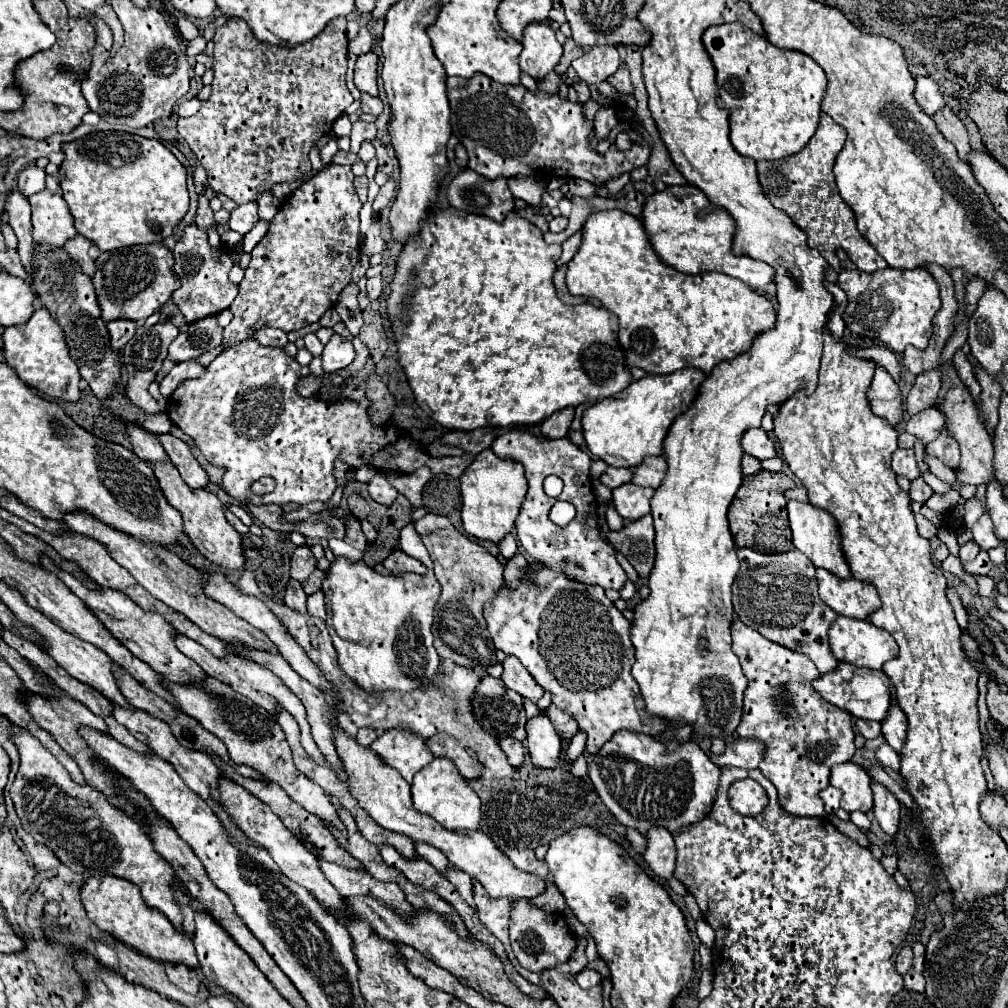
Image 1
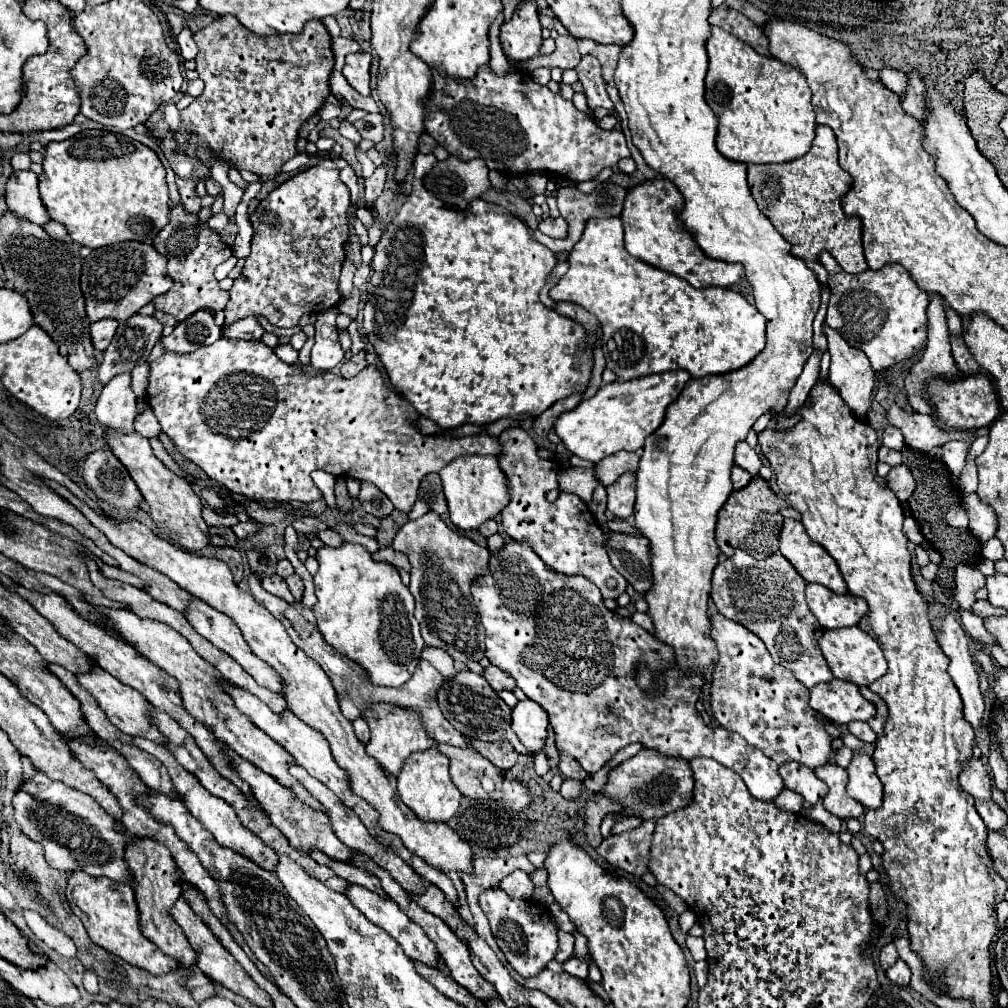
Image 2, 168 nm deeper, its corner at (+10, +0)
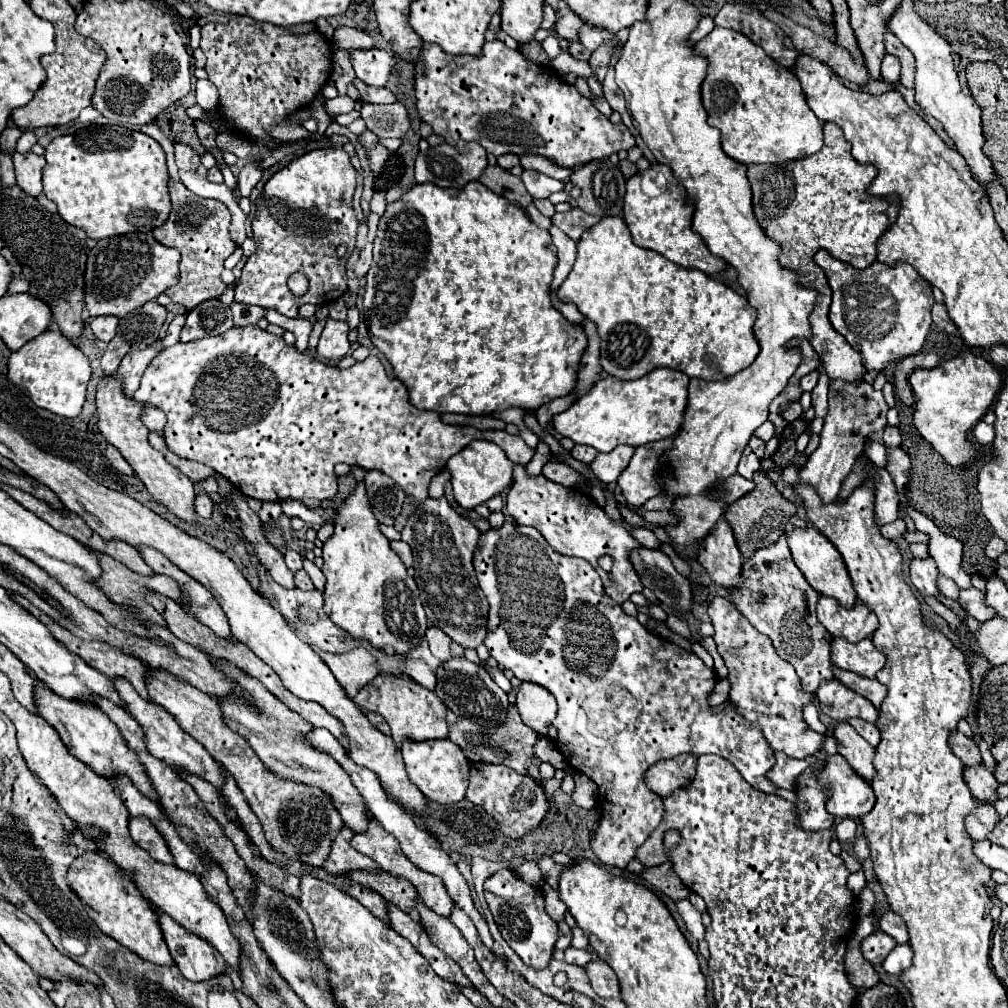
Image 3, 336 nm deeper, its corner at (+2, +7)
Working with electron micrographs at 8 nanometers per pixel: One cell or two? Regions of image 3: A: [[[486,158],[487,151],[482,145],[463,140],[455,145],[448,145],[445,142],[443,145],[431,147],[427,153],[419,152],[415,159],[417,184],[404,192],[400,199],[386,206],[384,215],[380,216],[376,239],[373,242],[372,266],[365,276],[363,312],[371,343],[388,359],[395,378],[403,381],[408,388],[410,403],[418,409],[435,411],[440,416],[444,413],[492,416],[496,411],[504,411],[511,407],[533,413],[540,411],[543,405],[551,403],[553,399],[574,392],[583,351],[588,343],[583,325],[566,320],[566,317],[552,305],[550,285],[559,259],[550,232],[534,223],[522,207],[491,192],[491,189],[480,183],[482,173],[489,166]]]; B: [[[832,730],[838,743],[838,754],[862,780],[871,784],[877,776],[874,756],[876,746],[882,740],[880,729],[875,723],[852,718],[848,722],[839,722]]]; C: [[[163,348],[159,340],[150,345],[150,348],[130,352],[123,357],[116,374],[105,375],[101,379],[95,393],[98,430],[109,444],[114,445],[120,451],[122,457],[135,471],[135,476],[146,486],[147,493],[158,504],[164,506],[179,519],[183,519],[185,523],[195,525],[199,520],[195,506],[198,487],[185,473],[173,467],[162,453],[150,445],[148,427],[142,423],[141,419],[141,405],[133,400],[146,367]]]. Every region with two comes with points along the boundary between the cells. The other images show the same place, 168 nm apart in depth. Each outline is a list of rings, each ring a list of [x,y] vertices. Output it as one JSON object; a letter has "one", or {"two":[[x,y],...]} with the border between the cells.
{"A":{"two":[[479,180],[472,180],[461,189],[453,186],[442,187],[433,183],[417,184]]},"B":{"two":[[848,722],[865,740],[875,747]]},"C":{"two":[[116,374],[115,376],[121,385],[123,394],[132,400]]}}

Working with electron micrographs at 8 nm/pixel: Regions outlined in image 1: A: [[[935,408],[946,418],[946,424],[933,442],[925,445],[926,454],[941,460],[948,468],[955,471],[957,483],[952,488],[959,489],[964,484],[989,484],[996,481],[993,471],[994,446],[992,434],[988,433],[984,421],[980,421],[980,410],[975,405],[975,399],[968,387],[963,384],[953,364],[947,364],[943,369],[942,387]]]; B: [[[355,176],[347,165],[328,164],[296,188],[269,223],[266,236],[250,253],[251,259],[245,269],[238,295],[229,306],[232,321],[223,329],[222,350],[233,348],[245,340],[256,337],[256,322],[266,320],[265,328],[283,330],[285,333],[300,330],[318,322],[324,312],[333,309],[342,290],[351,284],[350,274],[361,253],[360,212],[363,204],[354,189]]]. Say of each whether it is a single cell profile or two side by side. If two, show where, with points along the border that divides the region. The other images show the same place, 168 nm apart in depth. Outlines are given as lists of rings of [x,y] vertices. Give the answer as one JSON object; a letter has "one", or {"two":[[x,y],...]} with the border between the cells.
{"A":{"two":[[946,424],[947,430],[959,444],[960,461],[956,470]]},"B":"one"}

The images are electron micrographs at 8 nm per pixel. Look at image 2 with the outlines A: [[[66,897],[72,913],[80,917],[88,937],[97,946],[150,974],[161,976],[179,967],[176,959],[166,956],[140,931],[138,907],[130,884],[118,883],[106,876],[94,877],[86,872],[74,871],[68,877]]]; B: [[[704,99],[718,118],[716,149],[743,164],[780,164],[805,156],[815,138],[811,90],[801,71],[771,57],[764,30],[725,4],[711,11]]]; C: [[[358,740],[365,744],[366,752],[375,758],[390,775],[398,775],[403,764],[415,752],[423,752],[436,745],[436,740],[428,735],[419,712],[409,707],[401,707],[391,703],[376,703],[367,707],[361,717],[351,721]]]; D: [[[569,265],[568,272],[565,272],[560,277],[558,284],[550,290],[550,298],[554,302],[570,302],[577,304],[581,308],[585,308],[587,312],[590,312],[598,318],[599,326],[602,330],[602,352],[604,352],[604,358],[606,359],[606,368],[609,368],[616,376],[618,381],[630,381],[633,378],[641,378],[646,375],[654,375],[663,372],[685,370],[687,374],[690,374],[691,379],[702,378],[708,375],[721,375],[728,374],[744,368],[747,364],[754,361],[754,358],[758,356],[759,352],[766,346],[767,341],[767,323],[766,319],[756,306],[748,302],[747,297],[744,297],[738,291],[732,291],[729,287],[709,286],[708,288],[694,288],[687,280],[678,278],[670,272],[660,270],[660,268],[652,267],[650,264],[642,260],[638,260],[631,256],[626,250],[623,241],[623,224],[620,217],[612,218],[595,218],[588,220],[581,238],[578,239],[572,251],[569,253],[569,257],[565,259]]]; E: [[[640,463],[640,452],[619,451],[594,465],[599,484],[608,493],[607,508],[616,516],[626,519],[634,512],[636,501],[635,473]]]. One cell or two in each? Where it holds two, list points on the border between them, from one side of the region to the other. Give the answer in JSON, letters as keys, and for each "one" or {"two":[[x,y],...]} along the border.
{"A":"one","B":{"two":[[711,27],[717,25],[729,31],[761,55],[770,57]]},"C":{"two":[[361,716],[367,724],[370,733],[365,745]]},"D":"one","E":{"two":[[634,473],[632,471],[625,471],[606,487]]}}

